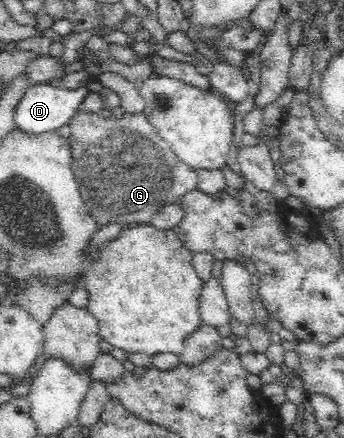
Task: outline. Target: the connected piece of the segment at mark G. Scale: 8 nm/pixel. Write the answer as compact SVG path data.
M76 112L70 120L72 153L74 153L75 176L80 192L90 213L100 221L101 226L109 222L150 224L161 208L176 204L182 197L198 189L197 169L191 169L175 156L169 145L160 139L150 121L141 114L125 114L122 118L104 120L97 113Z

